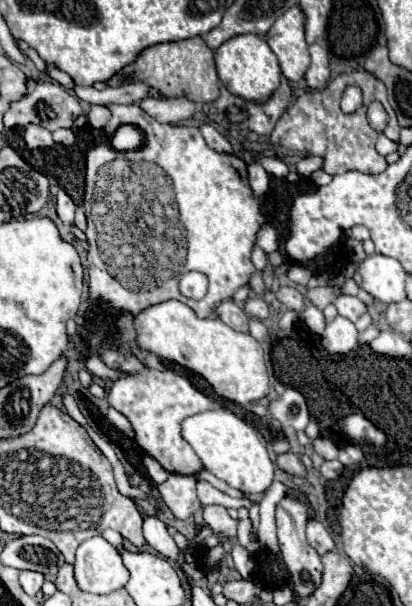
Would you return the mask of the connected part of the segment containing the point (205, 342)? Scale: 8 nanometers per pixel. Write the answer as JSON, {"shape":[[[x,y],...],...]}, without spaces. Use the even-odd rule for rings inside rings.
{"shape":[[[163,301],[163,303],[151,305],[151,307],[143,309],[141,313],[137,313],[133,317],[133,327],[135,327],[135,333],[137,333],[135,341],[137,341],[139,349],[151,351],[151,353],[155,353],[157,357],[161,357],[165,361],[179,363],[181,367],[187,367],[187,369],[199,373],[213,387],[213,391],[219,397],[229,399],[229,401],[239,403],[239,405],[247,405],[251,401],[259,401],[259,399],[267,397],[267,393],[269,393],[269,379],[267,379],[267,369],[265,369],[265,361],[263,361],[263,347],[261,347],[261,343],[255,341],[247,333],[233,331],[221,319],[201,319],[185,303]]]}

